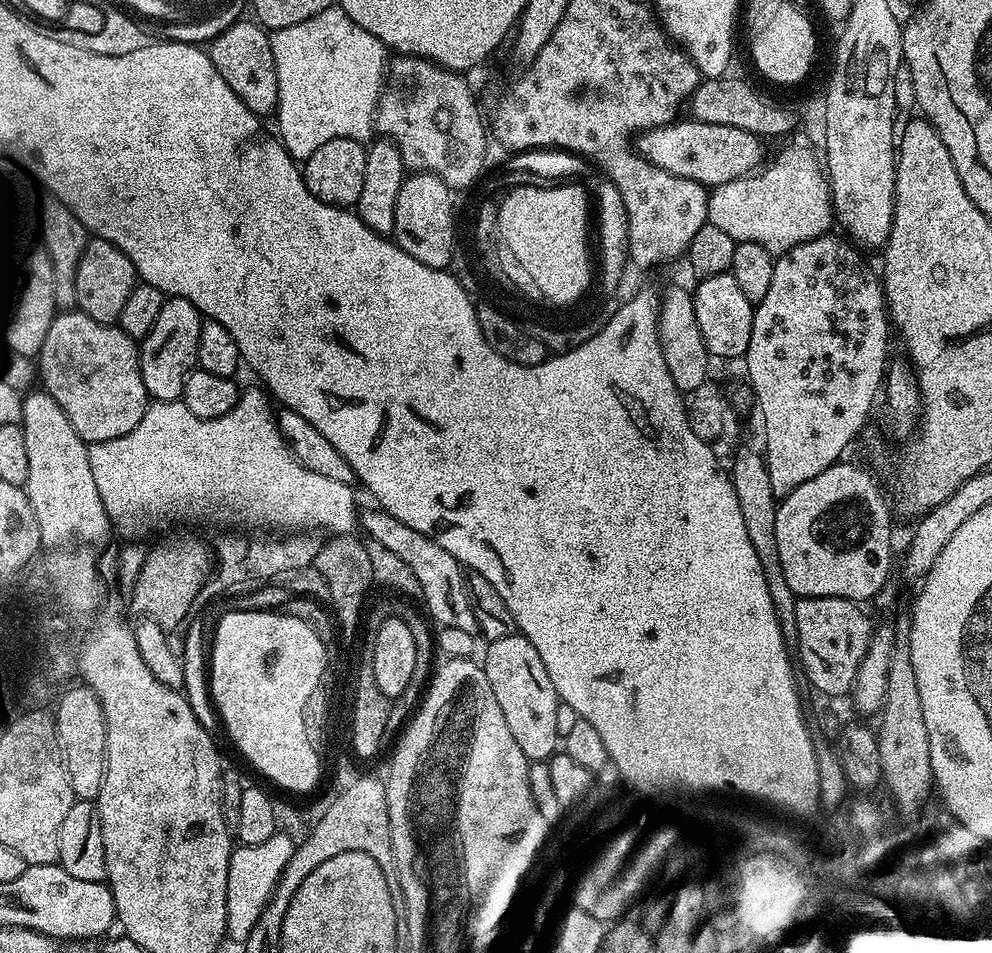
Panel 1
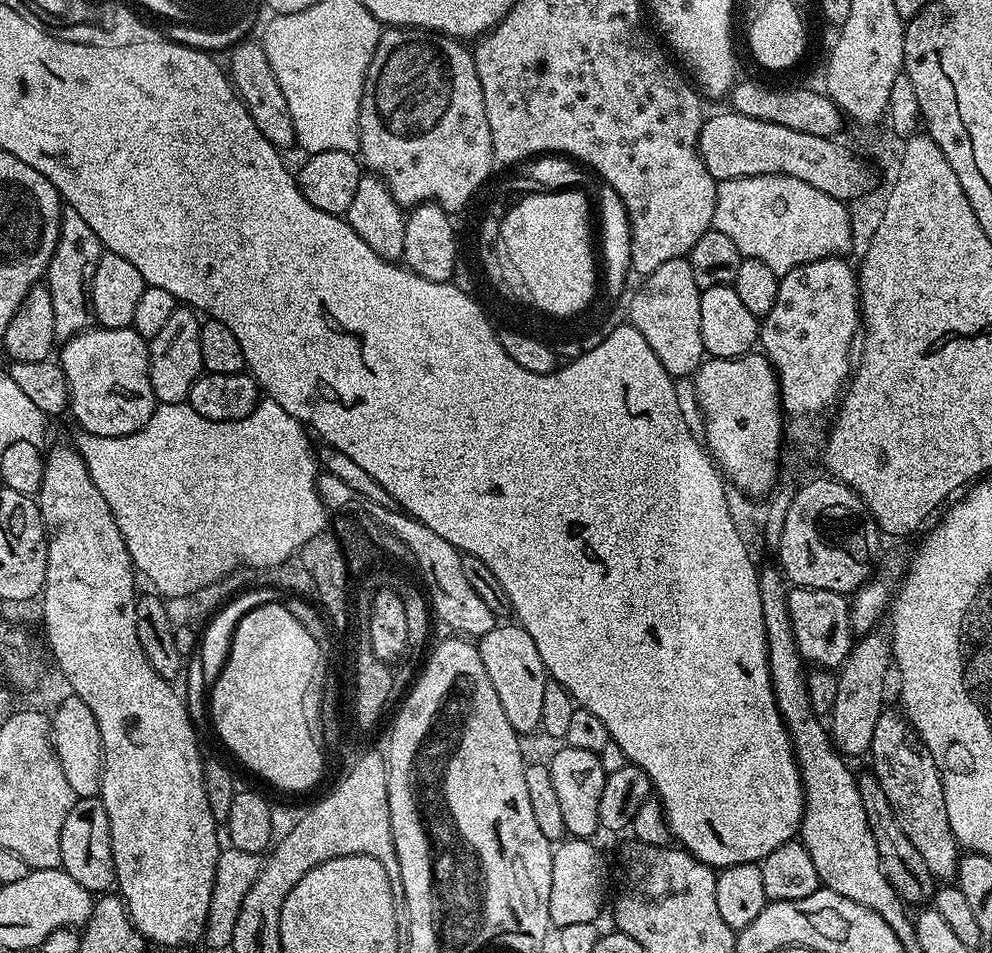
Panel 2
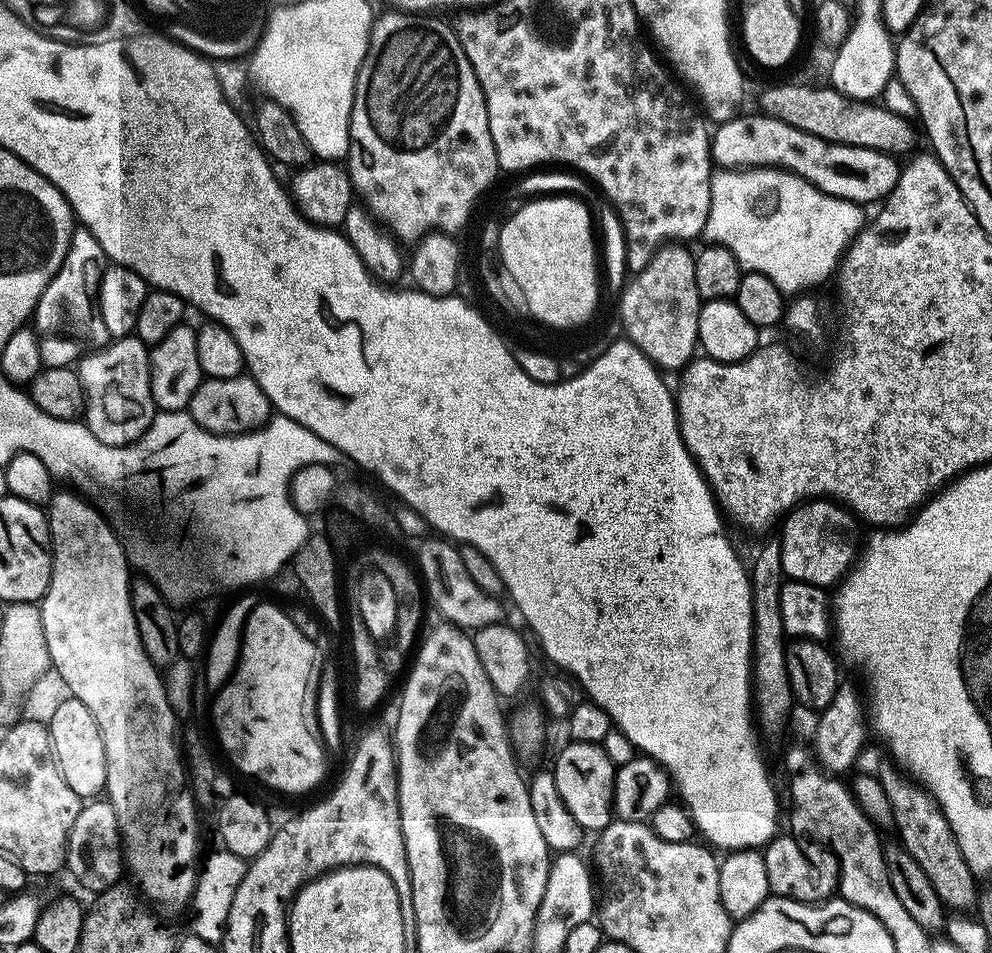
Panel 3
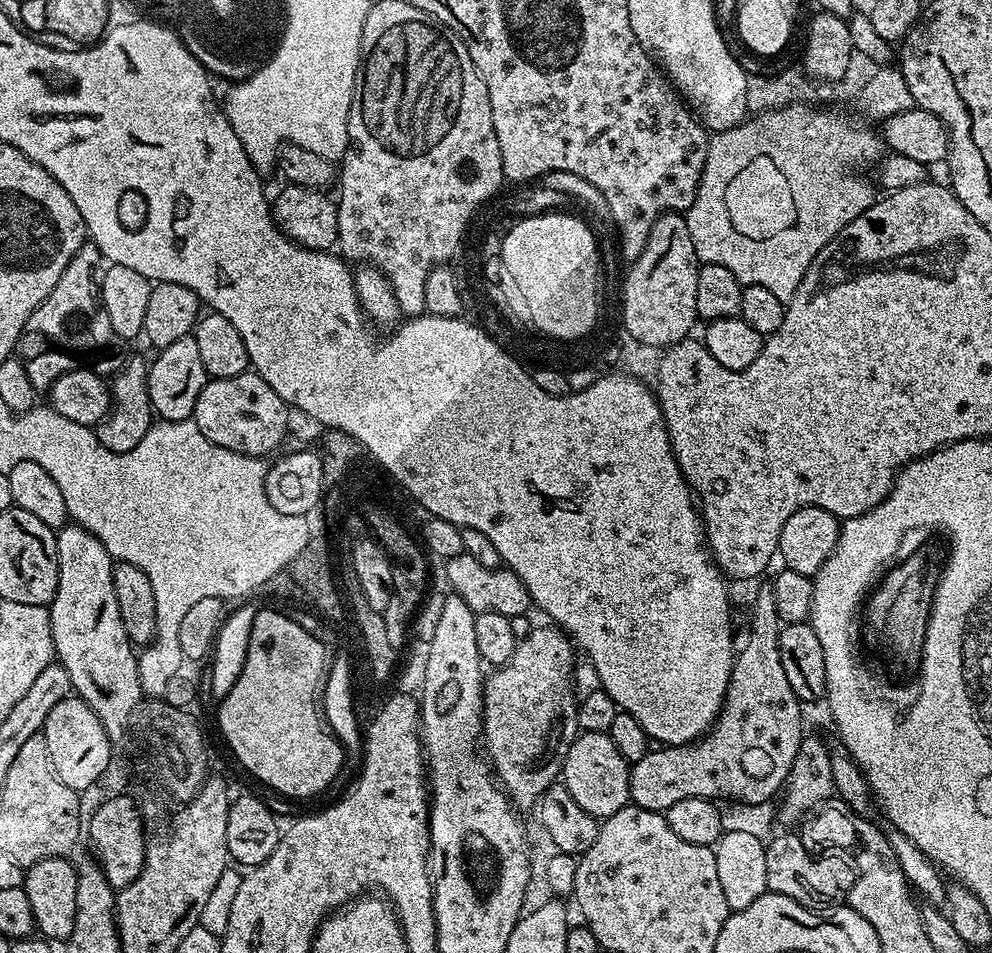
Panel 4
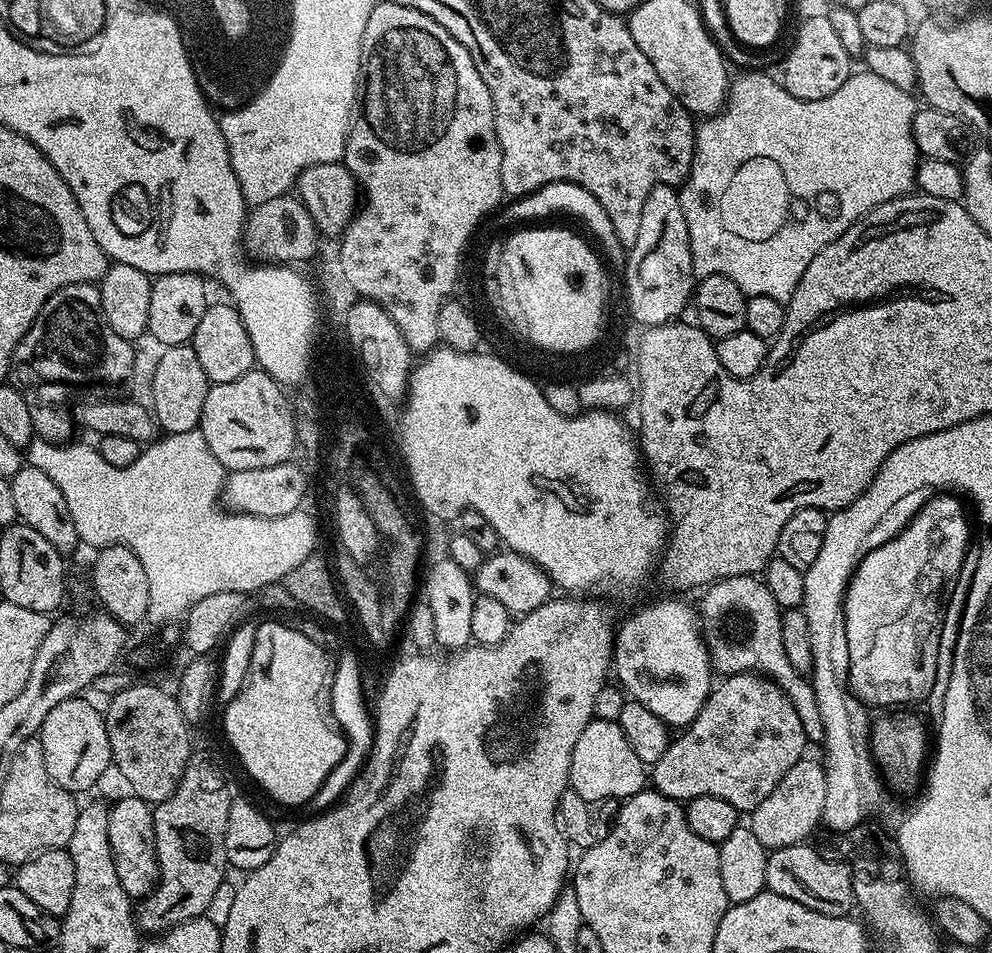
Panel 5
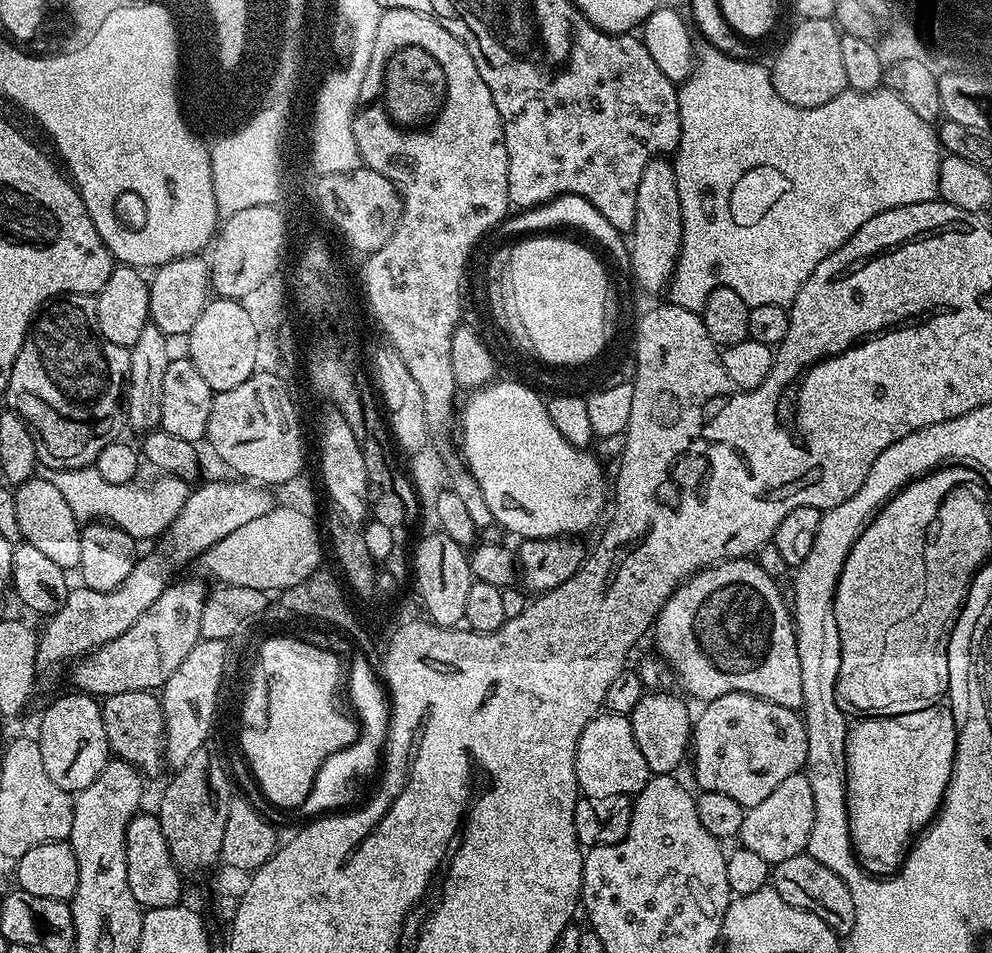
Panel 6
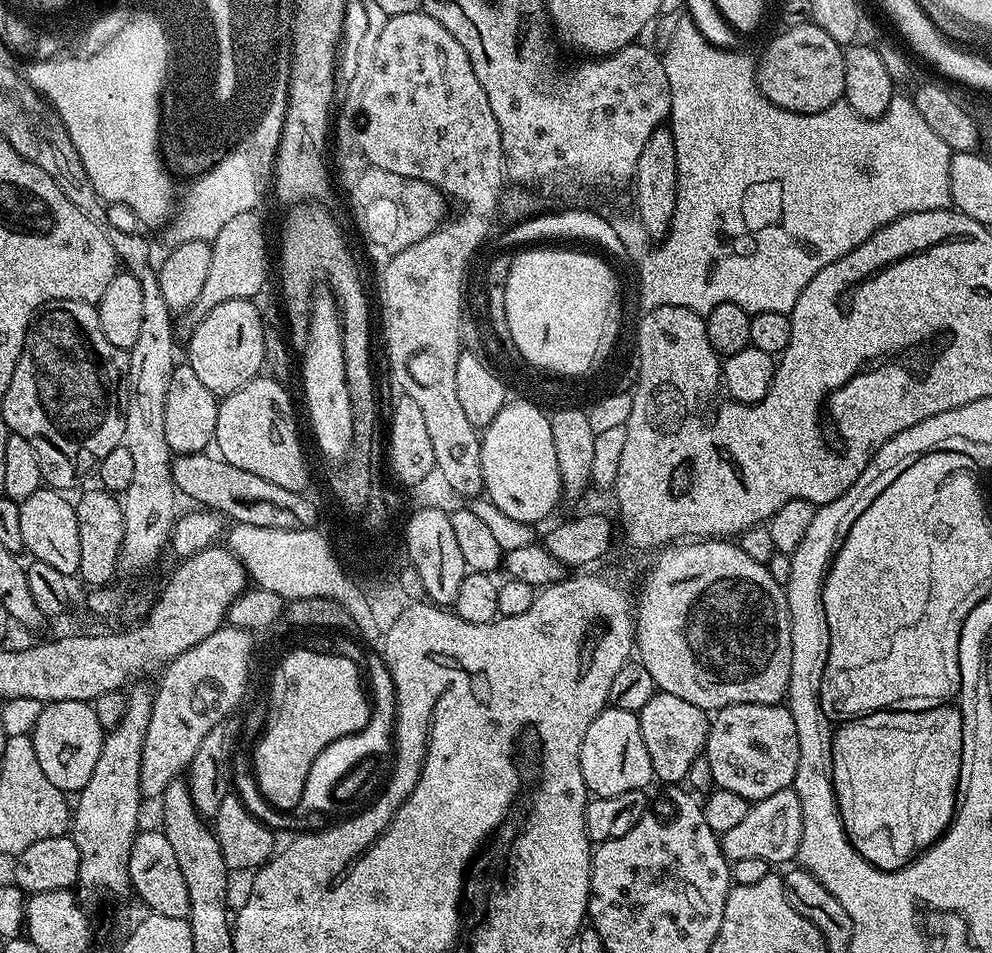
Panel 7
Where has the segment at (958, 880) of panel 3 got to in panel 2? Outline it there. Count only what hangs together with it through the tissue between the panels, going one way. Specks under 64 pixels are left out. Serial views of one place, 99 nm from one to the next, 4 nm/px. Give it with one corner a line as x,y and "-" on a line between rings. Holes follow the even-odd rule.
886,708
878,718
868,751
868,758
872,760
870,768
885,791
894,818
905,831
906,838
917,847
918,854
925,859
932,876
937,881
948,882
959,873
962,854
946,811
940,770
927,748
917,740
907,719
899,711
896,712
892,708

